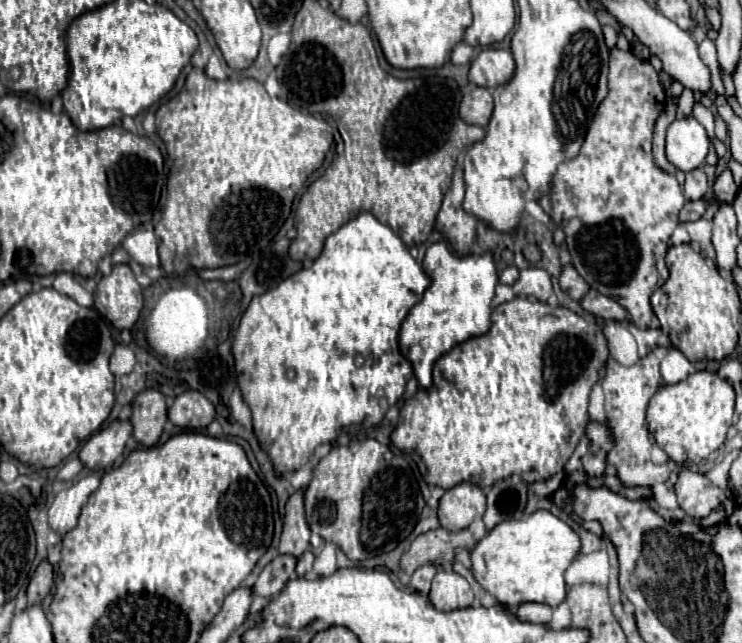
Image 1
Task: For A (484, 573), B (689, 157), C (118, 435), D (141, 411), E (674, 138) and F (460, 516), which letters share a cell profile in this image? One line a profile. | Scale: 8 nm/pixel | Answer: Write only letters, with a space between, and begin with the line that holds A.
A
B E
C
D
F

